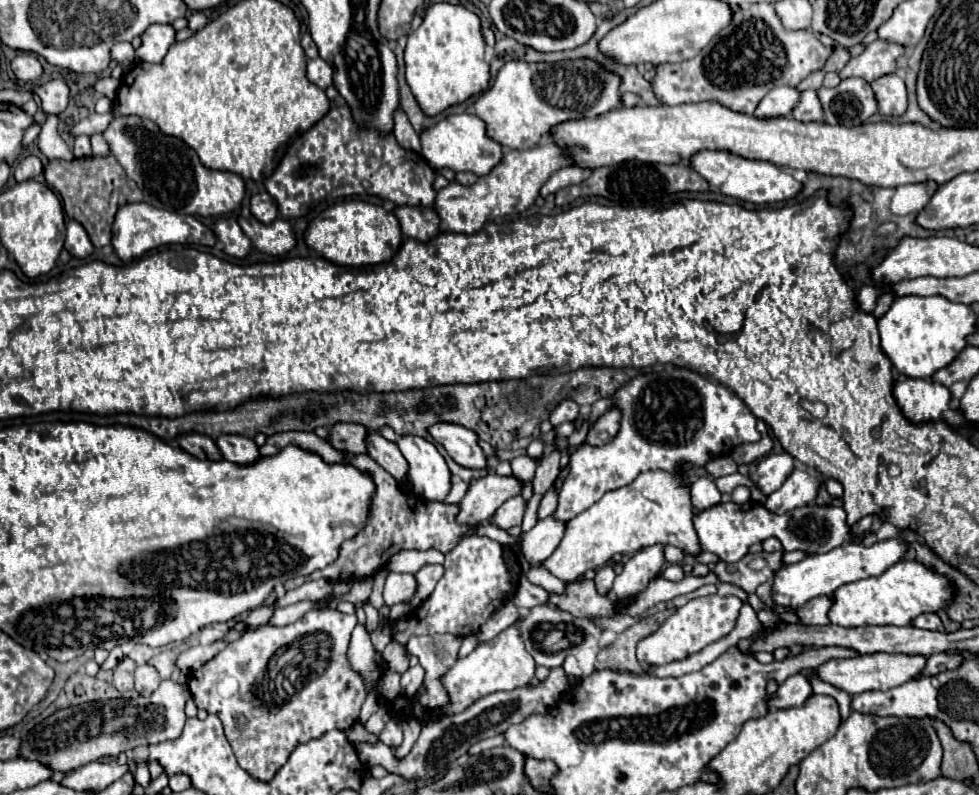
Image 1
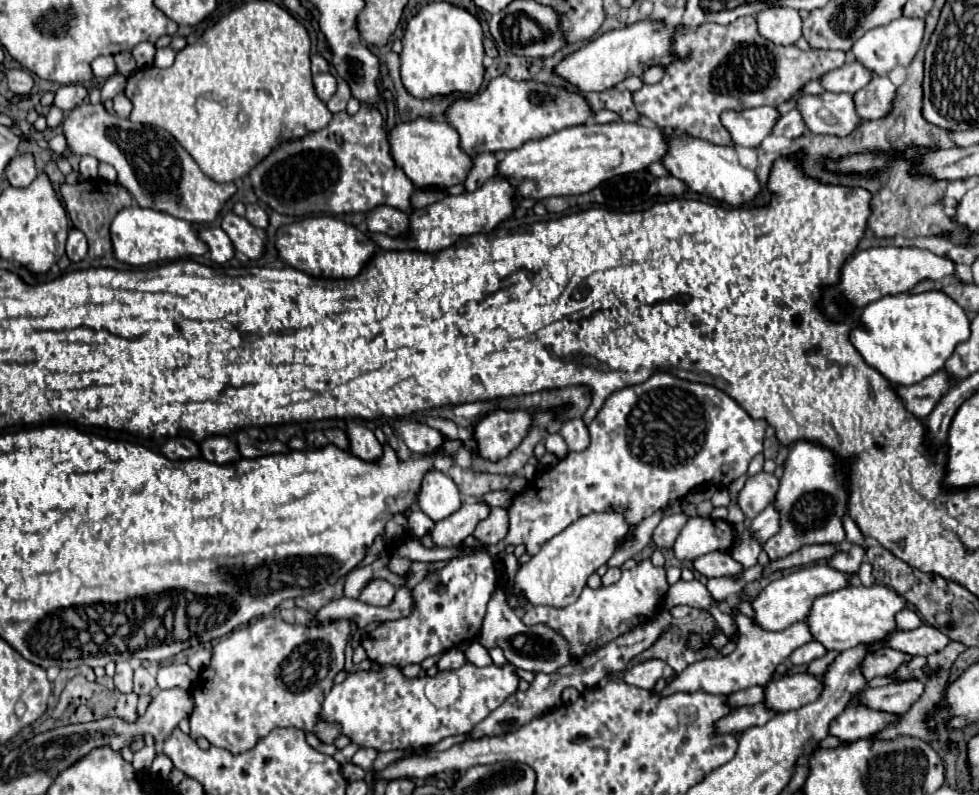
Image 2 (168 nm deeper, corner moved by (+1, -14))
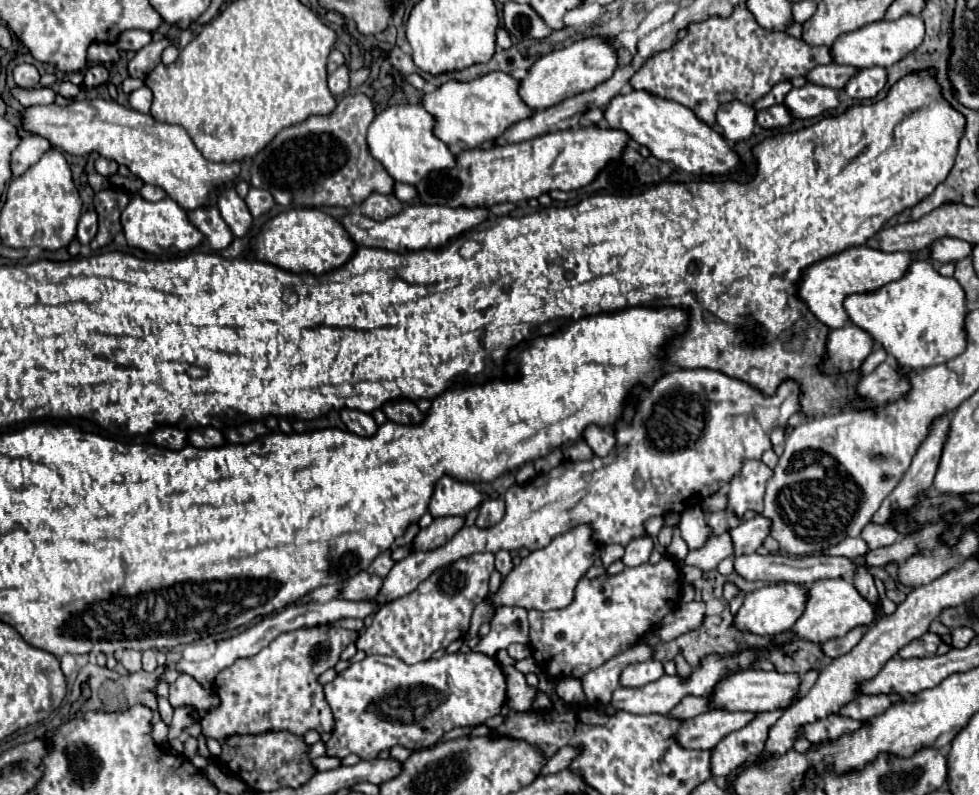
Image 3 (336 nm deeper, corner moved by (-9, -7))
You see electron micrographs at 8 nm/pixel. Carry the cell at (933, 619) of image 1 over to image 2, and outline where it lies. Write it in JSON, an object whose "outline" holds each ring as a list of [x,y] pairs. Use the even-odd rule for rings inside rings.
{"outline":[[[904,608],[904,610],[900,610],[900,614],[896,614],[896,624],[898,624],[898,630],[906,632],[906,630],[914,630],[914,628],[922,626],[922,620],[914,612]]]}

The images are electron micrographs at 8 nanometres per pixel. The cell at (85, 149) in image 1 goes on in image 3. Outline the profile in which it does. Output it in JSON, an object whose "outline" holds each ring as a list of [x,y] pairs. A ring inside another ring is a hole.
{"outline":[[[98,157],[98,159],[96,159],[96,163],[94,163],[94,167],[96,167],[96,171],[98,171],[100,175],[108,177],[108,175],[116,173],[116,169],[118,169],[118,163],[114,163],[112,159],[106,159],[106,157]]]}

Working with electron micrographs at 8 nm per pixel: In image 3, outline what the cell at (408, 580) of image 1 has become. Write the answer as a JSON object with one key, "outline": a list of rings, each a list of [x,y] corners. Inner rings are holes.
{"outline":[[[366,571],[354,575],[354,579],[348,579],[342,585],[342,599],[374,599],[374,595],[380,593],[384,579],[378,575],[370,575]]]}

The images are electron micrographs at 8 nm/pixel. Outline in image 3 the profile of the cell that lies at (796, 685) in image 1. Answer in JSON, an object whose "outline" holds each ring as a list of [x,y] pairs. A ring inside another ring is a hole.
{"outline":[[[714,709],[698,717],[686,719],[678,731],[678,741],[686,749],[714,749],[726,735],[746,727],[756,719],[752,711]]]}

